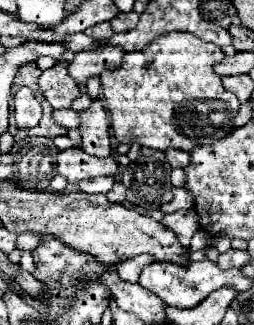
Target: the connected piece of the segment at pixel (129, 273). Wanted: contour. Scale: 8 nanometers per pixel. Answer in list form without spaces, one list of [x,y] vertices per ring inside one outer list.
[[[147,254],[135,256],[135,258],[125,260],[123,264],[119,264],[117,274],[119,274],[123,280],[127,280],[127,282],[137,282],[141,270],[143,270],[147,264],[151,264],[151,262],[155,262],[155,260],[151,260],[151,256],[147,256]]]

